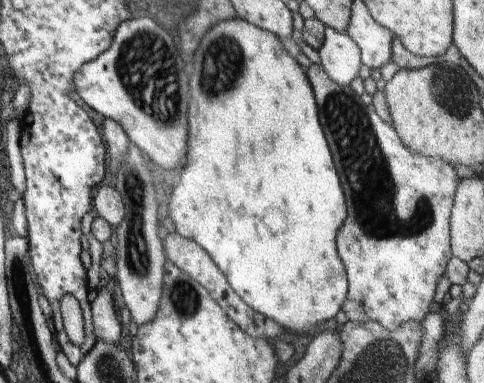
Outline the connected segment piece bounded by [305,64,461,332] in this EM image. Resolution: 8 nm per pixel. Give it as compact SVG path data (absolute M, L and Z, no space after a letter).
M311 64L305 70L305 76L315 94L319 124L331 150L333 166L339 176L347 206L347 218L335 236L337 256L345 266L347 276L347 296L341 312L345 314L347 322L373 322L381 324L389 332L397 330L409 320L421 324L431 310L429 304L435 300L439 278L445 274L447 262L453 258L449 246L449 218L461 178L455 174L451 164L445 164L437 158L433 160L417 156L405 148L393 126L383 122L371 104L357 96L349 86L335 84L323 66Z

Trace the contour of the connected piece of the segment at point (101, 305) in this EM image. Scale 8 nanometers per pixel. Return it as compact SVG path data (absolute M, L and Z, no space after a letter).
M109 288L97 290L97 298L91 302L93 332L95 332L97 342L103 340L107 344L117 344L121 324L117 324L117 318L115 318L115 312L113 312L113 302L111 302L109 294L111 294Z

